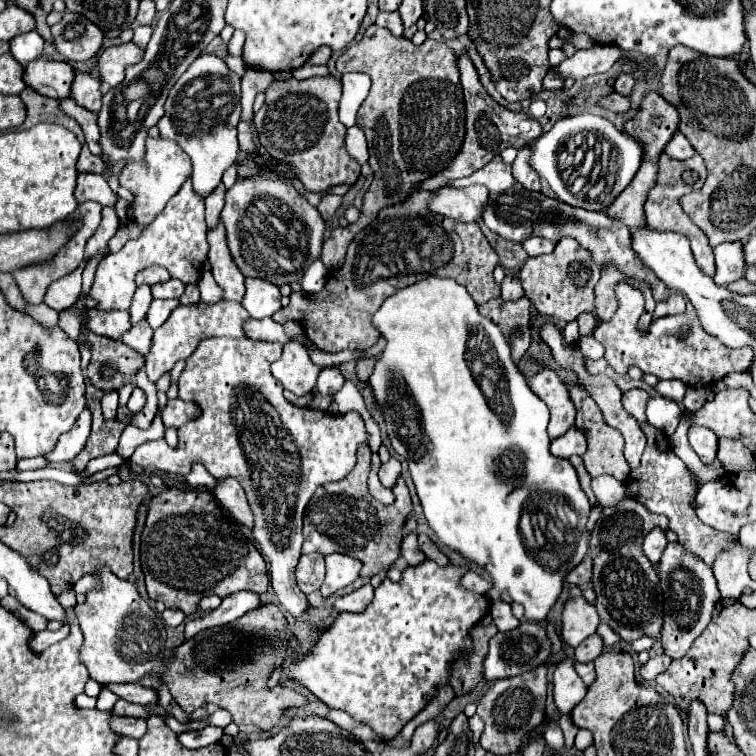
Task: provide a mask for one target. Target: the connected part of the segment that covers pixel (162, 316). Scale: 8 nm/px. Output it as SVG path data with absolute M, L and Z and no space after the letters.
M153 300L153 302L151 302L151 308L149 308L149 312L147 312L147 322L149 322L149 326L151 326L153 330L159 328L159 326L163 326L175 306L179 306L179 300Z

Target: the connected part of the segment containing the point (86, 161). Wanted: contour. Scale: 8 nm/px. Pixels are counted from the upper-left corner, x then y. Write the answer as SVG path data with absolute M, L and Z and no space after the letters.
M83 146L81 150L81 156L77 160L77 170L79 172L95 172L95 174L103 174L103 168L105 168L105 162L101 156L93 156L89 152L87 146Z

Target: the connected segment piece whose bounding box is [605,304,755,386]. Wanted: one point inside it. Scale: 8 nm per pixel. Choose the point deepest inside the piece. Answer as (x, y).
(677, 346)

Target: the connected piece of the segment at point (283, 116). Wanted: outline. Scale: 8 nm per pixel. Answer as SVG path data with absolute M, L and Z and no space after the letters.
M307 78L307 80L275 80L265 90L265 104L255 112L255 128L263 152L275 160L291 164L299 172L299 180L311 192L325 192L335 184L355 184L361 166L345 150L347 128L339 122L337 108L341 100L341 80Z

